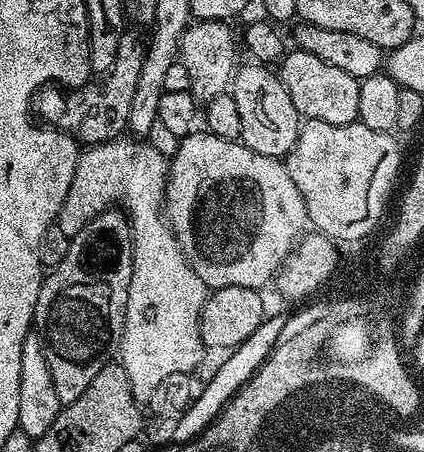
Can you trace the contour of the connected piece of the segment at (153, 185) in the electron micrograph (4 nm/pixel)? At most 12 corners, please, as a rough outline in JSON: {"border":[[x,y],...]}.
{"border":[[112,138],[80,155],[57,226],[130,220],[117,356],[133,398],[194,373],[209,289],[165,219],[168,157]]}

